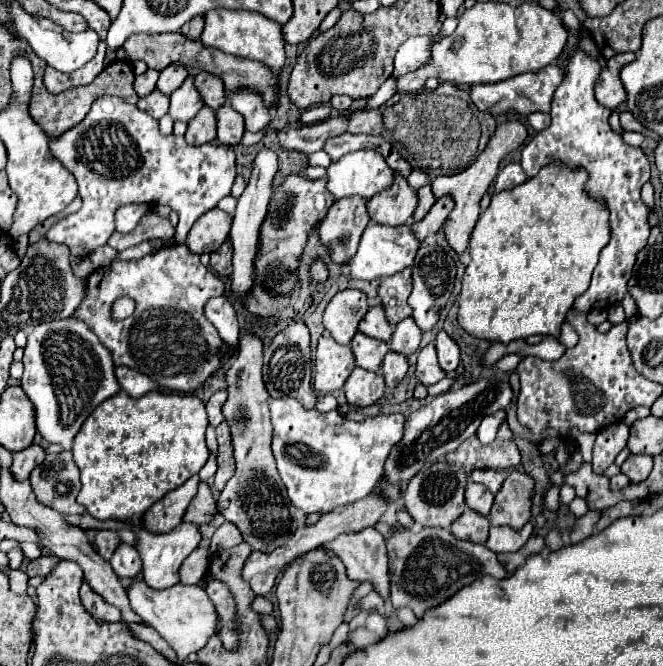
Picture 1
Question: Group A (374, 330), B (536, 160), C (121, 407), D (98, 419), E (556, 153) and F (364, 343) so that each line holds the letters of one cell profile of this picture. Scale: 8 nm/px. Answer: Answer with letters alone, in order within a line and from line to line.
A
B E
C D
F

